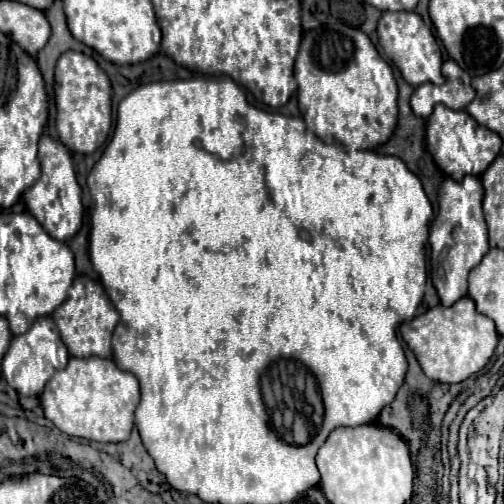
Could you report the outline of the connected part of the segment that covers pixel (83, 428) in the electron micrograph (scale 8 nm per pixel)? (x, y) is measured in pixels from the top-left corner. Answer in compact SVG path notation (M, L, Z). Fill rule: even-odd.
M70 357L66 369L56 371L46 383L40 403L44 417L70 437L98 443L122 443L134 427L134 409L140 401L140 387L132 373L120 371L112 359Z

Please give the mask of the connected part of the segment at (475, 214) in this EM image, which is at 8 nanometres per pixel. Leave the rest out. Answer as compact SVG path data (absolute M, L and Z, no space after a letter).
M474 175L464 177L462 181L446 179L440 187L440 207L438 215L432 221L428 233L430 245L430 279L444 307L462 299L468 291L468 273L482 261L488 253L488 229L482 213L482 181Z

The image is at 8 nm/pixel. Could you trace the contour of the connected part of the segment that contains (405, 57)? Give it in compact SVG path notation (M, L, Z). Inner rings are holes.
M398 11L398 13L382 13L378 21L378 43L386 57L400 69L406 83L412 87L418 87L420 83L444 83L444 77L440 73L442 65L442 51L434 37L434 33L424 25L420 15L414 11Z

